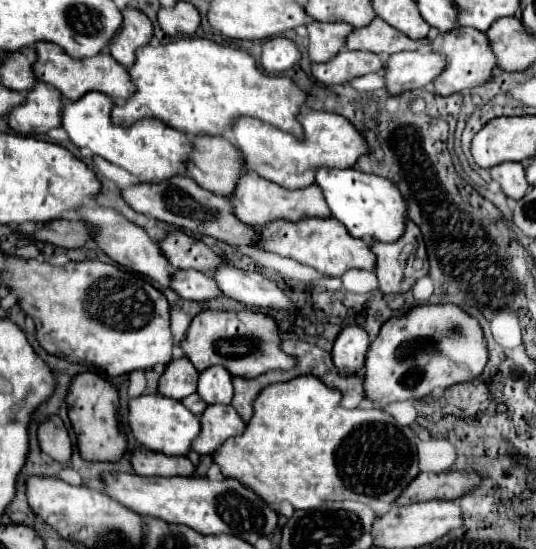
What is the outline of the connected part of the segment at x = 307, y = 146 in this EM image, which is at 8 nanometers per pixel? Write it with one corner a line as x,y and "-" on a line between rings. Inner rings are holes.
302,110
298,120
304,130
302,140
254,118
236,118
230,126
230,140
234,140
236,148
242,152
246,170
254,170
262,178
286,188
302,188
314,182
318,166
350,168
356,164
356,158
366,152
366,142
360,132
340,114

